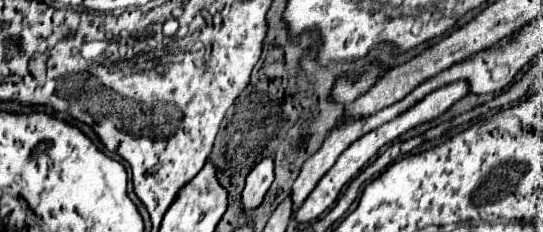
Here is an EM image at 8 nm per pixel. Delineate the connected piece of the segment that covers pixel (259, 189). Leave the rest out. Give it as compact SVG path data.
M263 159L247 175L247 185L241 195L241 213L255 211L263 203L263 197L269 191L271 183L273 183L273 159Z

